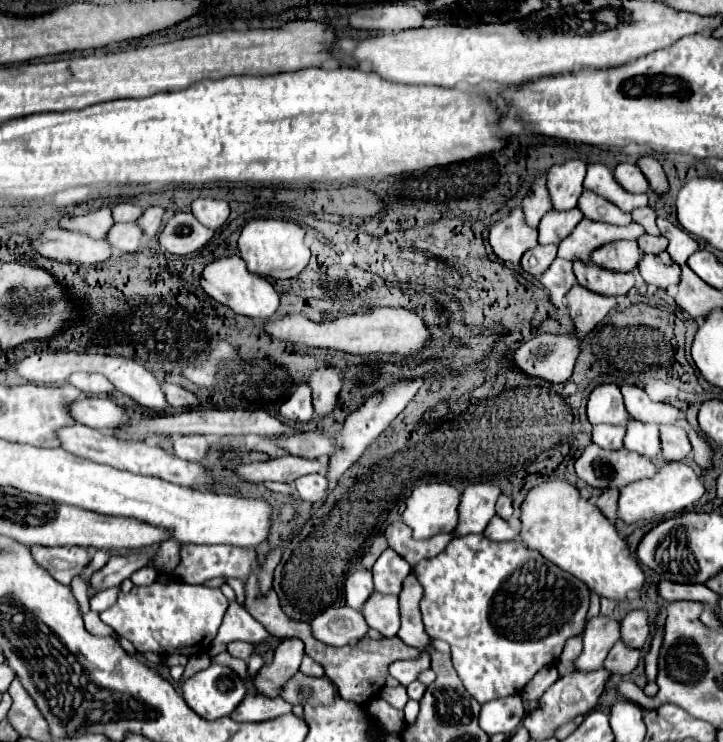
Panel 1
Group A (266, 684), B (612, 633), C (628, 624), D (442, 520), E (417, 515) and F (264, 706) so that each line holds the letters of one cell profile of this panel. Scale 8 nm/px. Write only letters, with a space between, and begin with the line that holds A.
A
B
C
D E
F

